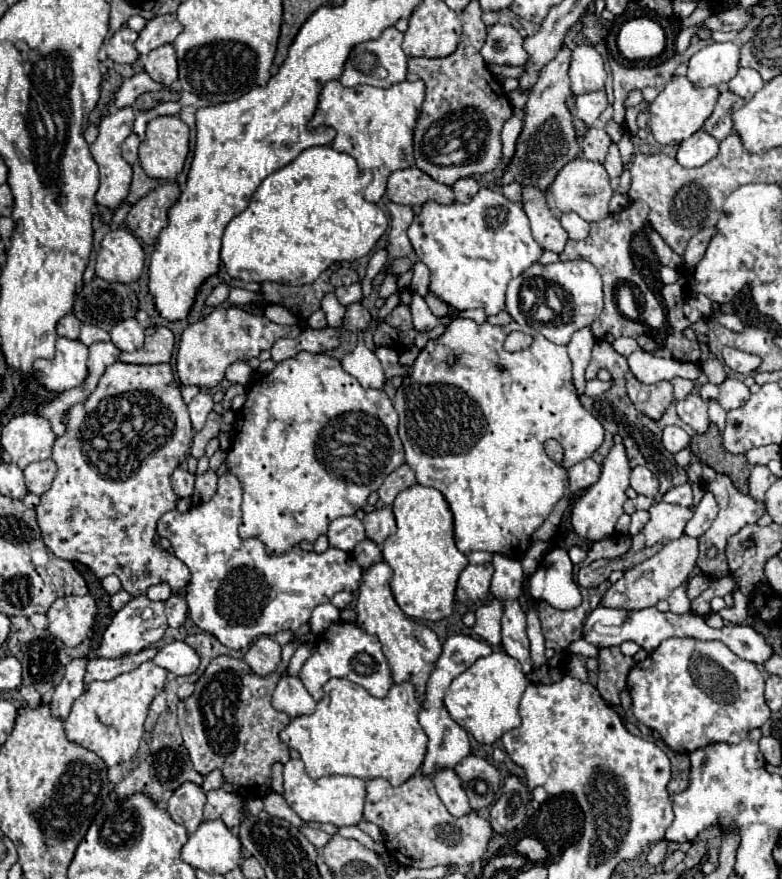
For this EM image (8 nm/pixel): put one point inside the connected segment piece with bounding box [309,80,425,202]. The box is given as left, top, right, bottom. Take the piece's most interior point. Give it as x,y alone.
374,125

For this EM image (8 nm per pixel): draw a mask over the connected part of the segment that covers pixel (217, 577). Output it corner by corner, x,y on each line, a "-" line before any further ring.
233,474
219,478
219,488
211,502
193,506
187,514
171,510
163,514
157,522
157,534
171,542
171,548
179,560
183,560
191,570
191,582
187,584
187,594
183,598
189,604
191,620
205,632
213,634
221,644
233,650
247,650
249,644
267,634
277,634
281,630
297,632
303,624
309,622
315,606
329,602
337,592
347,590
355,592
361,584
363,570
357,566
353,554
329,548
323,554
303,552
299,546
289,550
283,556
267,556
263,542
257,538
243,540
237,532
239,510
241,510
241,482

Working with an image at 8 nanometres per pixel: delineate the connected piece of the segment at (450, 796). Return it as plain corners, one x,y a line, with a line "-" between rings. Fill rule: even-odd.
449,768
447,770
439,770
433,776
433,784
435,784
437,796
441,798
441,802
445,804
445,808
455,818
461,818
461,816
465,816
465,814
471,812
467,794
461,788
461,780
459,780
459,776
453,770
449,770

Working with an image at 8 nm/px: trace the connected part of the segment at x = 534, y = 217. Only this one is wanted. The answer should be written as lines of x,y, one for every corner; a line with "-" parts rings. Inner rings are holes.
527,186
523,188
523,202
537,244
543,250
551,250
559,254
567,244
567,232
561,228
559,220
551,214
545,194
533,186

